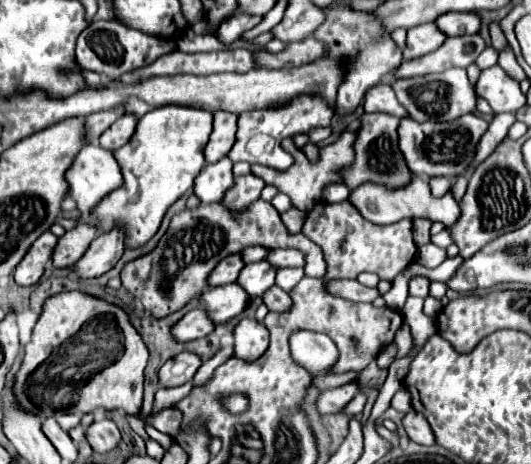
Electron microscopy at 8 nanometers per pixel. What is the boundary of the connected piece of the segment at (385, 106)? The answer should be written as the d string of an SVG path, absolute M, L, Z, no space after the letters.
M388 83L376 85L366 93L364 99L364 111L366 113L388 113L394 117L406 117L406 109L402 109L402 105L398 103L398 99L394 97L394 89L390 89Z

